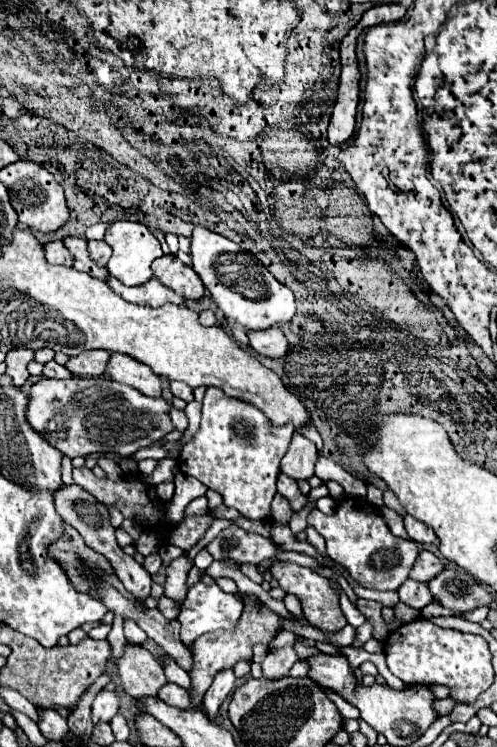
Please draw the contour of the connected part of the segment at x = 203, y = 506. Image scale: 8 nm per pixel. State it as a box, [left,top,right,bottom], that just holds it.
[186,497,208,517]

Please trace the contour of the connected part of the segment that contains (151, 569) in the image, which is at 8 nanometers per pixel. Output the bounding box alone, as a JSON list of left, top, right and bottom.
[142,553,162,575]

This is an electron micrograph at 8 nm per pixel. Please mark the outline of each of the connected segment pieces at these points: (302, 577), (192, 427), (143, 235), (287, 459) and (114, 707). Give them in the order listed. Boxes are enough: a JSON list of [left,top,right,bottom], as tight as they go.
[[272,563,348,633],[182,401,202,443],[104,221,164,285],[282,435,318,479],[92,689,120,723]]

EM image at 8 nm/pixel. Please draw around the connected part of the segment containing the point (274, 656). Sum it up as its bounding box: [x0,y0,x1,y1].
[262,645,298,679]

